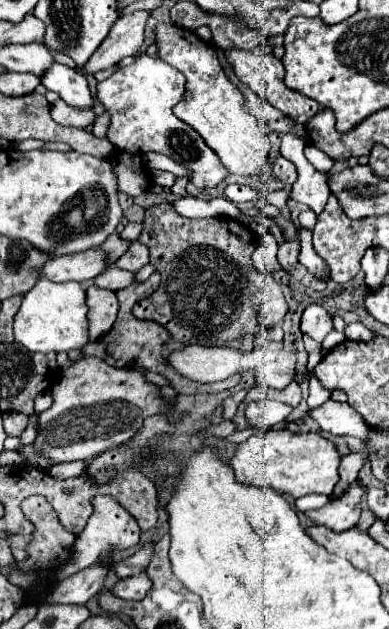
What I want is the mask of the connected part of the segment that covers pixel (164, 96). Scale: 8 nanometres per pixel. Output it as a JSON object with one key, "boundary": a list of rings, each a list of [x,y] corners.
{"boundary":[[[145,54],[137,56],[131,66],[119,68],[111,78],[97,84],[97,98],[111,120],[107,140],[111,140],[119,150],[133,154],[161,152],[177,164],[183,164],[183,168],[191,172],[189,180],[197,188],[209,190],[225,180],[227,170],[215,152],[207,148],[205,140],[197,132],[191,132],[191,126],[183,124],[183,120],[173,114],[173,106],[183,100],[183,92],[185,76],[163,60],[155,60]]]}

